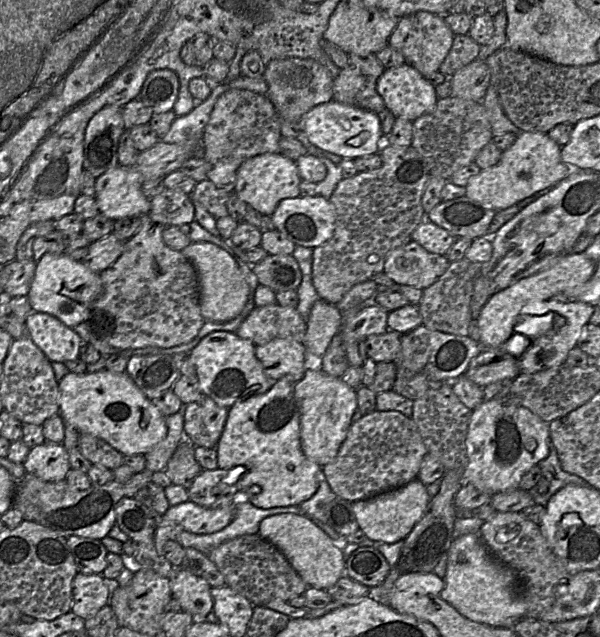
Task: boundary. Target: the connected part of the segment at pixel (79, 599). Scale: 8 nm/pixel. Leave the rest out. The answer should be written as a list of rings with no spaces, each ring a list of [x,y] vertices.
[[[77,573],[72,582],[71,612],[86,620],[109,605],[109,588],[102,575]]]

